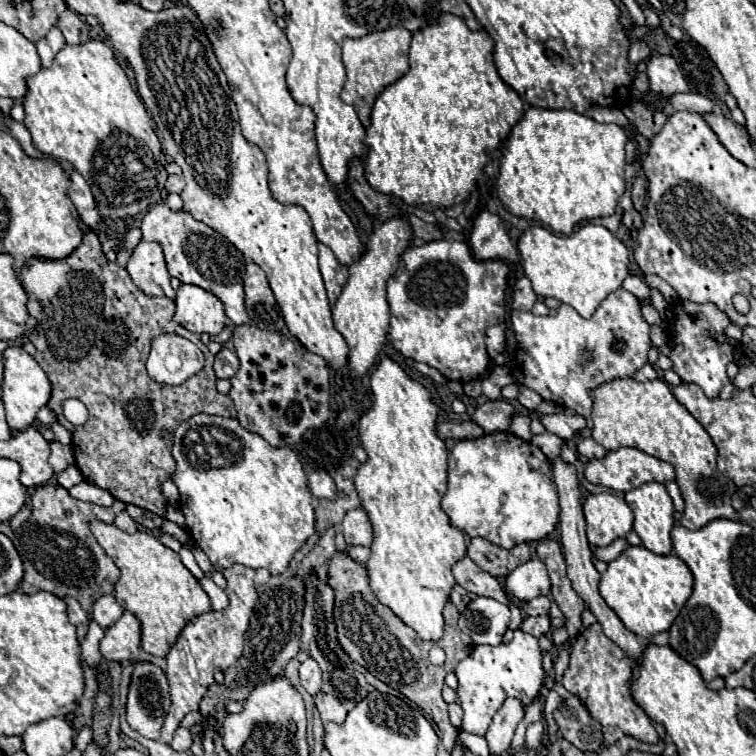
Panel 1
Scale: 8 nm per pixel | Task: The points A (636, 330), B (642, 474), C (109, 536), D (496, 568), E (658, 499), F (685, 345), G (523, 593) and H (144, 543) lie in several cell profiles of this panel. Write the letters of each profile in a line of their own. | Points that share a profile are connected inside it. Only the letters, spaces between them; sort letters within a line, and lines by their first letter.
A
B
C H
D
E
F
G

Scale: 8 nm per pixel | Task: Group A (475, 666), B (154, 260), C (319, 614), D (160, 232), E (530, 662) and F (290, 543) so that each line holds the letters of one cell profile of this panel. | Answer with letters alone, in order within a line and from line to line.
A E
B
C
D
F

